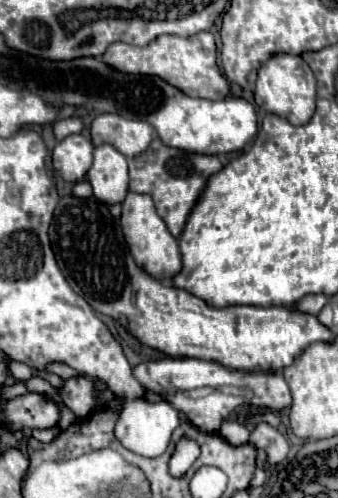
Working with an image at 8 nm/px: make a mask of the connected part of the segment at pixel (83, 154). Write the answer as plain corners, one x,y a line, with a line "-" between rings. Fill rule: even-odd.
71,134
57,142
53,150
53,166
65,182
81,182
93,162
95,146
83,134

